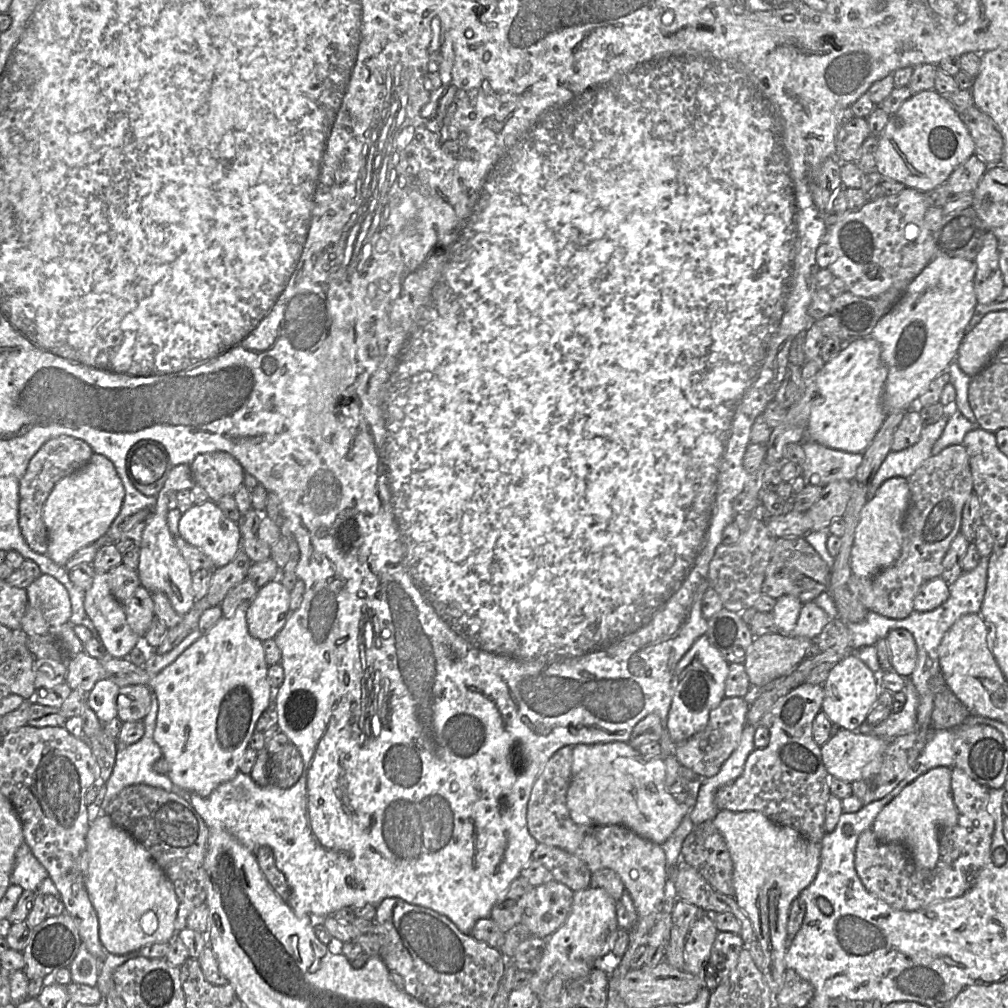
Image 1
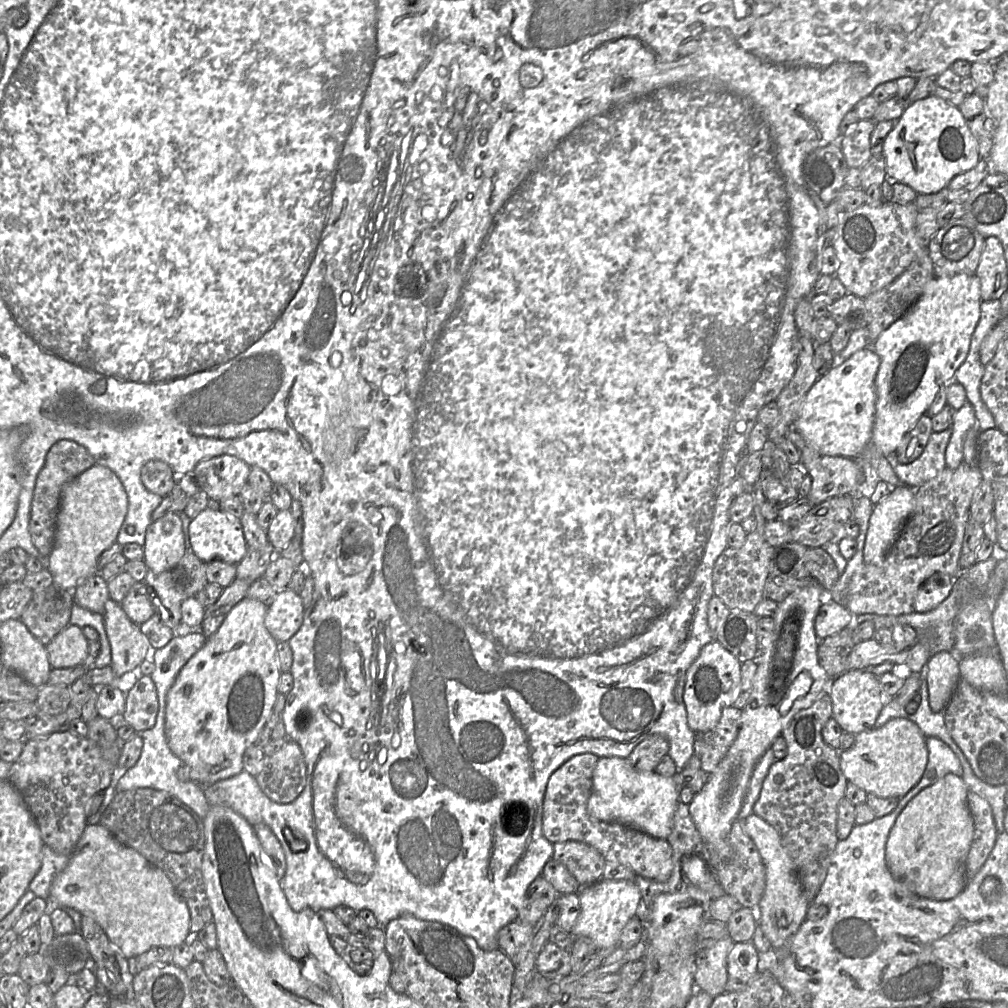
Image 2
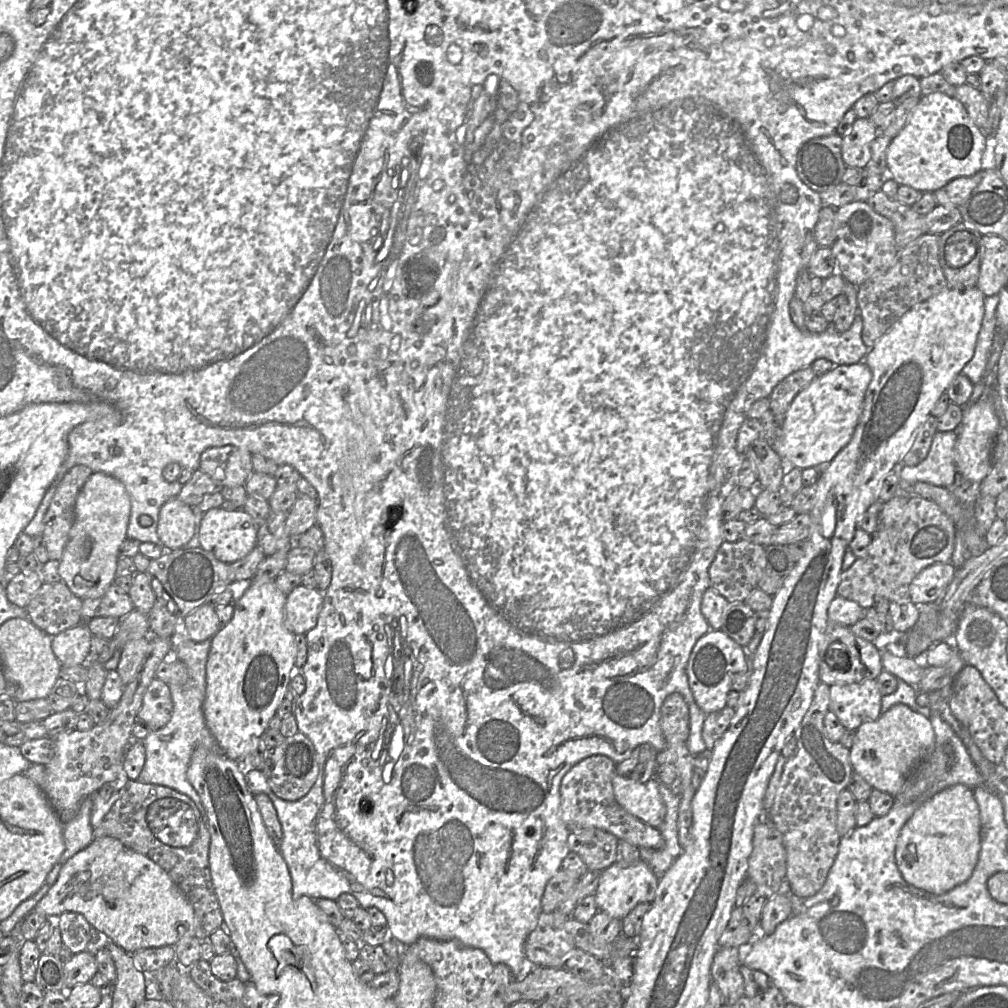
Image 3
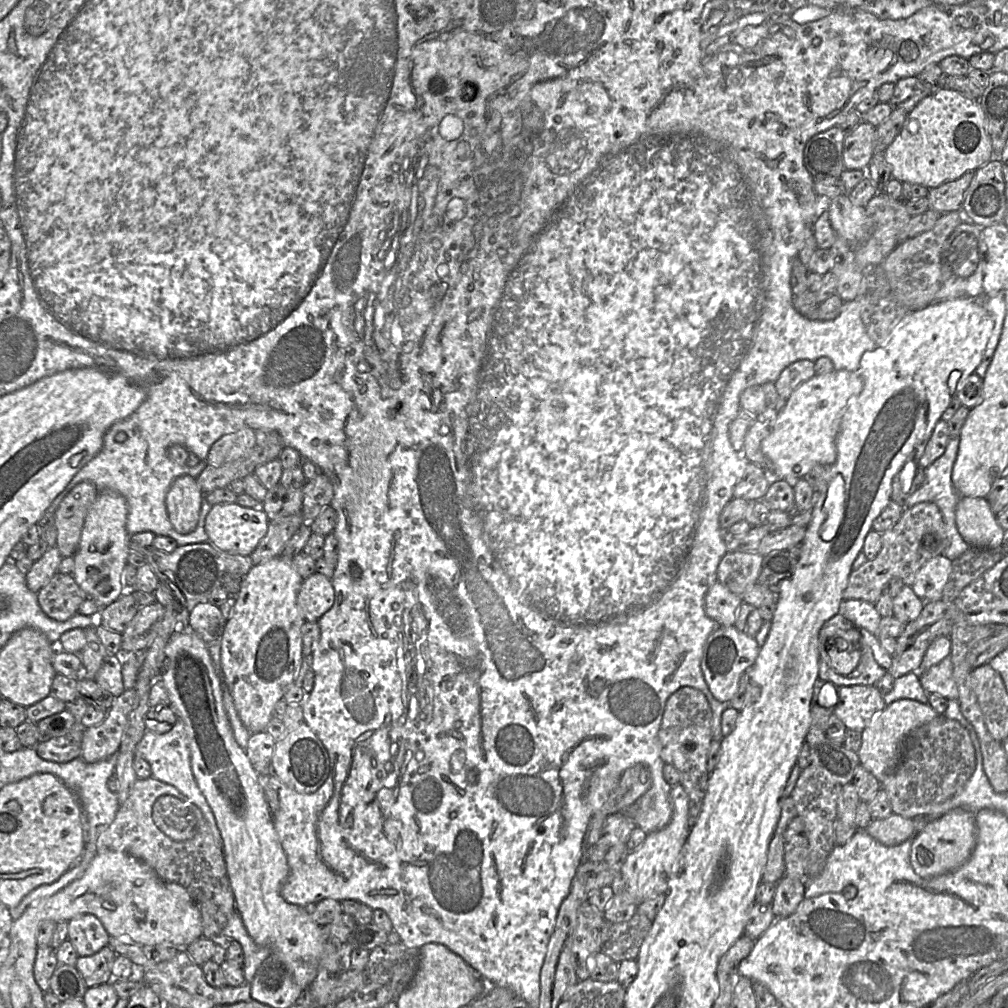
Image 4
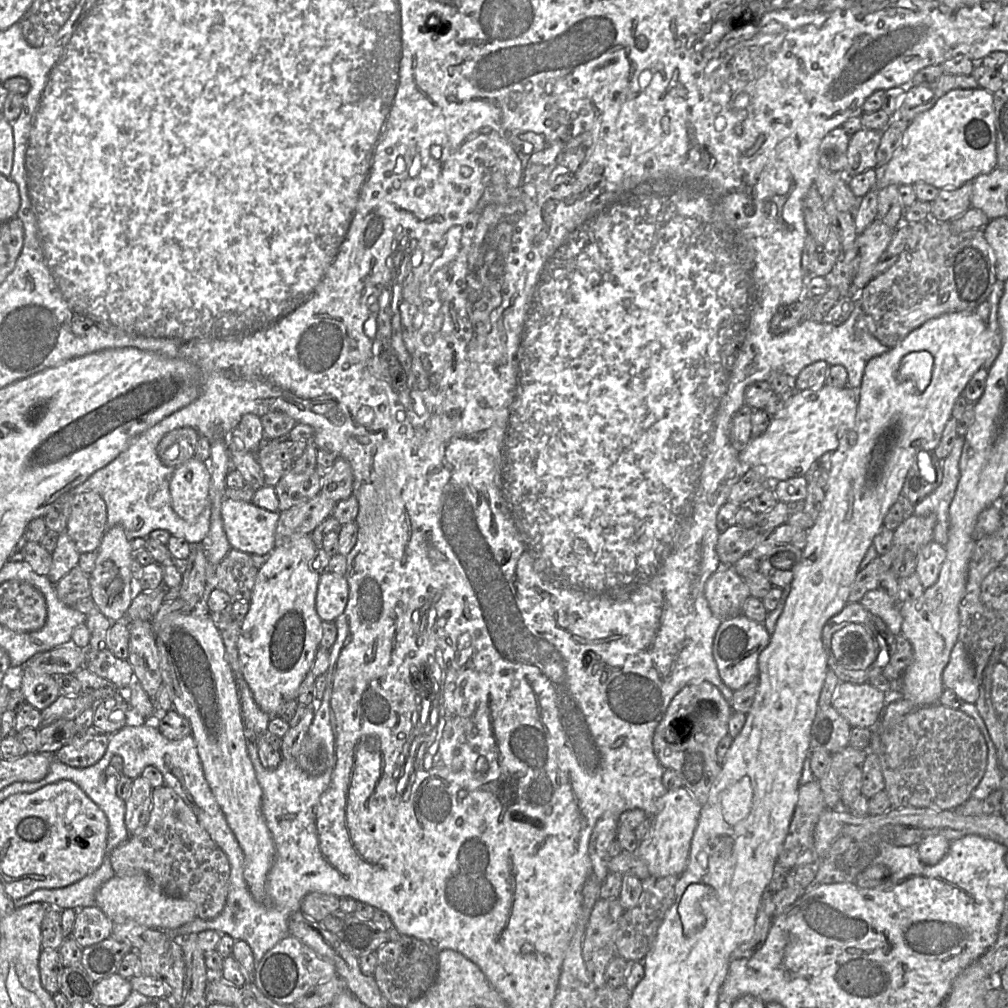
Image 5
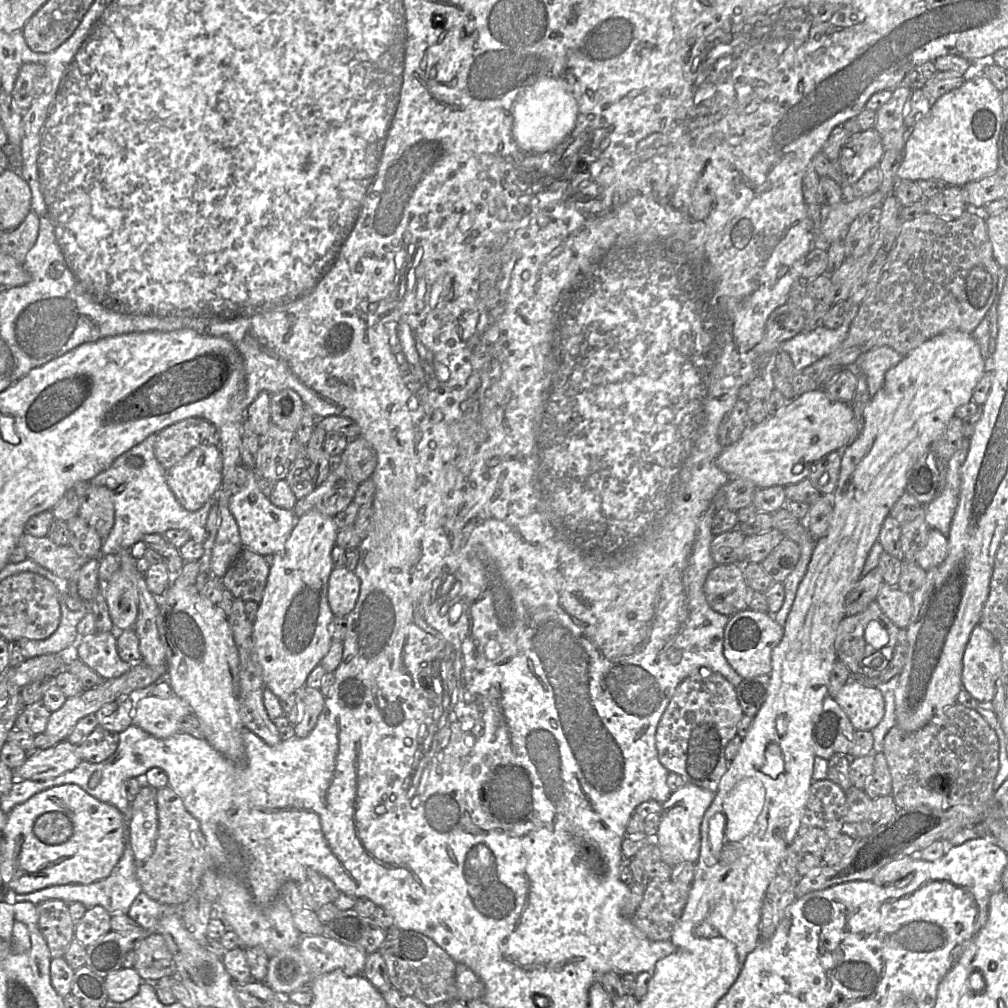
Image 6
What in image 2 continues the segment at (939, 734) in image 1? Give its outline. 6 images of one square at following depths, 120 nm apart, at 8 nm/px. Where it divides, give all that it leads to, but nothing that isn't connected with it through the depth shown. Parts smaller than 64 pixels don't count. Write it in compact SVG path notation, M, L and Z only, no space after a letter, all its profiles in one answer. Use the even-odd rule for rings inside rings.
M926 737L928 762L920 781L902 797L896 797L896 813L899 814L906 805L924 788L934 784L948 773L962 776L963 770L959 759L951 748L941 739Z

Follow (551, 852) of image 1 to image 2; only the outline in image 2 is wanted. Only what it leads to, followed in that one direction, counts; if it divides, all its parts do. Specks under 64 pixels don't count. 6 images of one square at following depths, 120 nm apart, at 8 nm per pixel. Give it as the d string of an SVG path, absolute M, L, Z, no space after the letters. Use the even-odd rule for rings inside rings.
M574 840L553 843L552 859L564 864L580 886L602 879L606 865L596 848Z

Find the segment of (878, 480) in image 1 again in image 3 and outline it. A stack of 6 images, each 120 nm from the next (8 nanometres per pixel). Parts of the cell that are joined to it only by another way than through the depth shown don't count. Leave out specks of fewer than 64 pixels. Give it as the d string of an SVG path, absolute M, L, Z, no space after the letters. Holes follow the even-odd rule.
M957 431L937 432L927 457L915 466L899 466L897 474L906 483L924 482L952 488L956 477L955 444Z

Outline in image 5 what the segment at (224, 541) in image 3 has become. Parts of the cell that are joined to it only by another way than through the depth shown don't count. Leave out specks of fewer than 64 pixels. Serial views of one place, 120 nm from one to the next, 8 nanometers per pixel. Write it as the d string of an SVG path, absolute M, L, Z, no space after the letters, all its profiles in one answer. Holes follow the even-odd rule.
M226 499L221 516L232 549L259 556L268 556L275 549L280 512L265 510L252 502Z

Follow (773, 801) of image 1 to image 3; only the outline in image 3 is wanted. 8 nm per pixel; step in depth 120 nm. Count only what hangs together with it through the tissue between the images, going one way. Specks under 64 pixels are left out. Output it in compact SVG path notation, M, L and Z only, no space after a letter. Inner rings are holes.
M820 682L809 710L793 734L797 740L797 754L785 764L774 803L767 812L769 821L781 833L786 849L787 889L802 900L816 895L822 889L837 856L841 839L836 829L837 800L839 794L847 789L853 773L849 749L841 743L830 741L825 733L824 719L828 711L830 686Z

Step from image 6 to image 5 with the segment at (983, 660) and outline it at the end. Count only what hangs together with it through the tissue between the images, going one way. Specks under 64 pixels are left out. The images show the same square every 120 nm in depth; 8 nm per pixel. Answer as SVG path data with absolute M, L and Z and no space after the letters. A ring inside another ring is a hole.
M957 641L954 645L942 673L942 682L945 689L952 690L965 703L976 703L979 686L975 668L962 642Z

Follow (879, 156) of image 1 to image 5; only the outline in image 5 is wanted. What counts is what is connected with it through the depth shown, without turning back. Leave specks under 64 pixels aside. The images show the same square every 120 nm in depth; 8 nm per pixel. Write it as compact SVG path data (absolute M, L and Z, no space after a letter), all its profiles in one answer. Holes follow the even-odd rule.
M980 87L975 89L953 89L939 97L930 109L918 114L912 121L909 122L902 138L901 147L894 152L890 161L885 166L880 168L880 173L878 174L878 179L874 189L879 190L889 185L913 185L919 181L930 184L939 190L956 189L966 182L972 182L979 175L990 173L996 167L996 130L995 114L993 109L993 93Z

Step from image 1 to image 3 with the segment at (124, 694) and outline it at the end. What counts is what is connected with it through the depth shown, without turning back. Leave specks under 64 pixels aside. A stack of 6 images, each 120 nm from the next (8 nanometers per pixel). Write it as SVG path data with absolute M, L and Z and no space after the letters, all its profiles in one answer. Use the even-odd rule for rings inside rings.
M156 677L143 696L137 718L150 730L157 731L168 723L172 709L173 702L169 686Z

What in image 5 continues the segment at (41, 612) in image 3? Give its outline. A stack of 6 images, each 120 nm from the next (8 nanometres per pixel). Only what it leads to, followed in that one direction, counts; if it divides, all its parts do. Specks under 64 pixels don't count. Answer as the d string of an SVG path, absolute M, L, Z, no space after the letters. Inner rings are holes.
M73 568L55 584L56 594L66 606L74 607L78 602L91 598L90 574Z

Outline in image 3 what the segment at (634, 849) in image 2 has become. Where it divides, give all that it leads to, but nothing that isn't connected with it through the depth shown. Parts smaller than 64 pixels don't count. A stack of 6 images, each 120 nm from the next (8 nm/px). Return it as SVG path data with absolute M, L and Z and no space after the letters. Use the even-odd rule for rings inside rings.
M591 755L573 764L559 783L559 806L563 822L570 832L597 828L638 848L661 849L664 839L660 831L627 812L616 801L612 784L615 773L616 763L605 755Z

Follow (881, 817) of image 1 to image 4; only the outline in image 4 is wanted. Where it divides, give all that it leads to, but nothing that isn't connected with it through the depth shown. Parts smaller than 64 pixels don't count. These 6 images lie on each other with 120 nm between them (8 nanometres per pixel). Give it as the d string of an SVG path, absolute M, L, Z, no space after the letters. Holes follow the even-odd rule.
M956 808L942 816L926 821L912 838L910 864L915 873L931 879L960 868L971 856L976 844L975 813Z

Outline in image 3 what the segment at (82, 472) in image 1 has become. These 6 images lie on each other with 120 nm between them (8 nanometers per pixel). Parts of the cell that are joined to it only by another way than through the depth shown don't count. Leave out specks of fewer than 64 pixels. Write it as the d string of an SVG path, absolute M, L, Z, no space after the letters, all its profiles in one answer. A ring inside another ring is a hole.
M93 472L77 496L74 522L58 567L61 581L80 599L100 598L114 584L120 547L127 539L130 512L125 486L108 474Z

